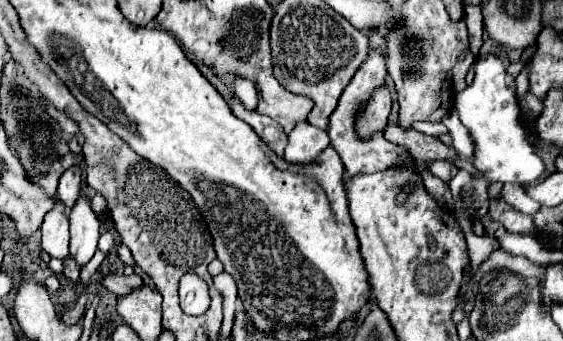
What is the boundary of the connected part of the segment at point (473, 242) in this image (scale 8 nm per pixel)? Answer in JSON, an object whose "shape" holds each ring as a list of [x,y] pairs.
{"shape":[[[458,209],[454,210],[454,215],[465,234],[468,254],[470,254],[470,264],[472,264],[472,276],[474,276],[480,262],[484,262],[490,256],[492,250],[498,250],[500,244],[492,236],[476,236],[472,230],[472,221],[464,218]]]}

